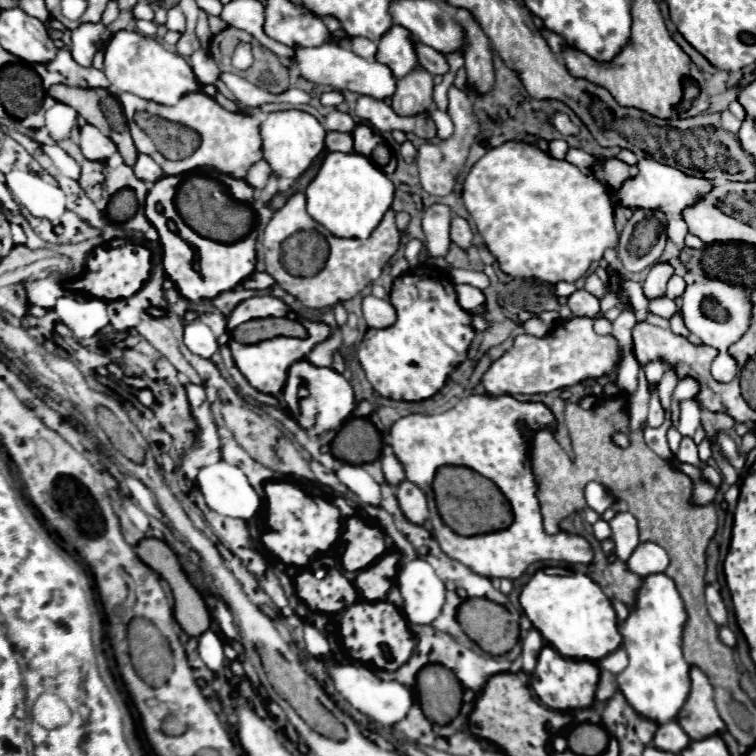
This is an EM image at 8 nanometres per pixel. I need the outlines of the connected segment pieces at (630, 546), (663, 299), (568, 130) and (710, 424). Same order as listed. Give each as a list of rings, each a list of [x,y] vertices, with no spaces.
[[[620,512],[610,520],[610,528],[612,528],[612,540],[616,542],[614,552],[618,560],[628,560],[640,544],[638,520],[630,512]]]
[[[658,296],[654,300],[650,300],[650,312],[662,316],[662,318],[672,318],[672,314],[676,312],[676,302],[668,296]]]
[[[554,112],[552,124],[554,124],[554,128],[556,128],[560,134],[564,134],[564,136],[578,136],[578,134],[580,134],[580,128],[578,128],[578,126],[570,120],[570,116],[564,114],[564,112]]]
[[[702,410],[702,426],[708,436],[720,432],[720,430],[730,430],[736,424],[732,416],[726,416],[724,412],[706,412]]]

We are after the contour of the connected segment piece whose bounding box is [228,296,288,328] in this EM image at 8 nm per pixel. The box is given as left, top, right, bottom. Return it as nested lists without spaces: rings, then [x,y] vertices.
[[[274,296],[248,298],[234,308],[234,312],[228,318],[228,328],[234,328],[240,322],[248,322],[248,320],[254,320],[254,318],[268,318],[268,316],[282,318],[286,314],[288,314],[288,306]]]

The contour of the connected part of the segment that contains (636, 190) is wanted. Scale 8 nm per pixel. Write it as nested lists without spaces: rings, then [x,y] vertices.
[[[640,160],[638,162],[638,176],[634,180],[626,180],[622,190],[618,192],[618,202],[628,208],[648,208],[648,210],[660,210],[666,216],[680,216],[688,206],[698,204],[708,192],[712,192],[714,184],[712,180],[704,176],[688,176],[686,172],[668,166],[658,164],[656,160]]]

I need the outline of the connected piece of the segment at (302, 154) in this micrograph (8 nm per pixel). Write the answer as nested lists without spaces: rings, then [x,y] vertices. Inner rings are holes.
[[[300,110],[270,112],[266,120],[260,124],[260,134],[262,134],[264,158],[270,164],[272,172],[280,178],[298,178],[324,150],[324,138],[326,138],[324,126],[312,114]]]

